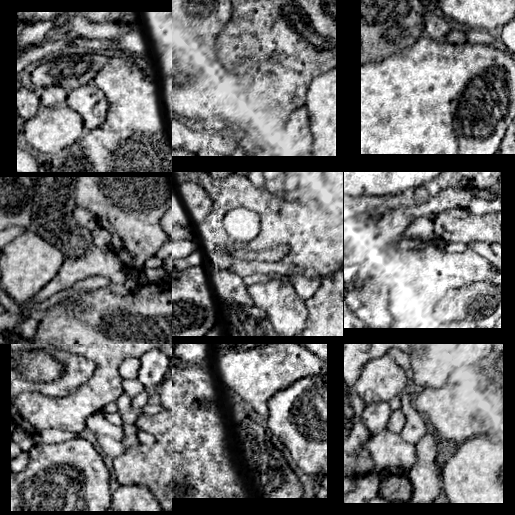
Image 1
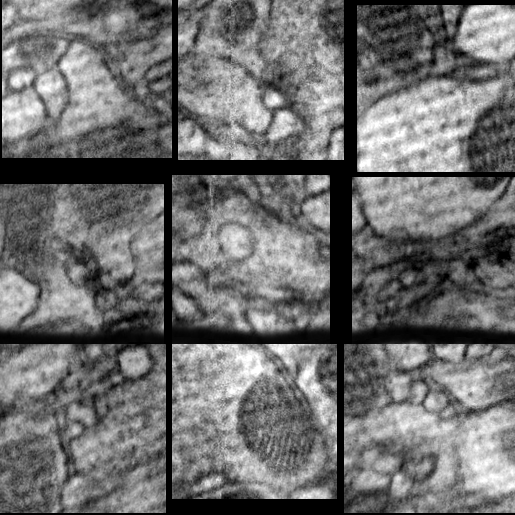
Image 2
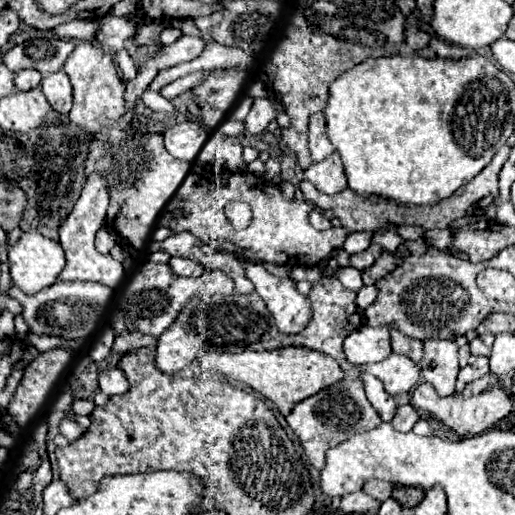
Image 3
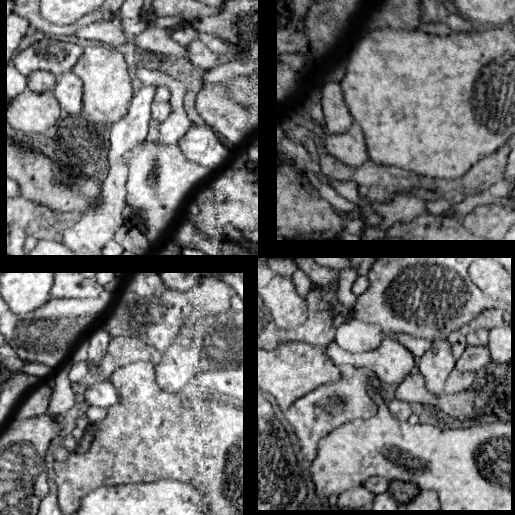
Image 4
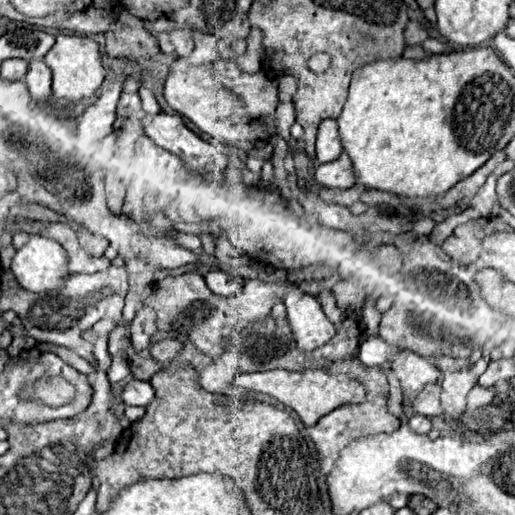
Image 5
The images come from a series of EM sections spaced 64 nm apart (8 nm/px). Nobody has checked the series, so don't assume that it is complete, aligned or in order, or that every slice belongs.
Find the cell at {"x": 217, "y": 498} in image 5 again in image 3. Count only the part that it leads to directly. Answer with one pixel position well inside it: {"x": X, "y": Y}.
{"x": 131, "y": 513}

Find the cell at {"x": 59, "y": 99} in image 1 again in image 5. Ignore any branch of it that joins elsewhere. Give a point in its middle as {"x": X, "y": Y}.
{"x": 14, "y": 68}

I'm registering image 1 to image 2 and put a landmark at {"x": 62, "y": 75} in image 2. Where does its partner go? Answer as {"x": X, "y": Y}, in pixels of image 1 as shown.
{"x": 98, "y": 90}

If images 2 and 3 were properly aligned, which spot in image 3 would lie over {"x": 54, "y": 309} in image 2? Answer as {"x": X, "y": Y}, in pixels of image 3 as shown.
{"x": 80, "y": 272}

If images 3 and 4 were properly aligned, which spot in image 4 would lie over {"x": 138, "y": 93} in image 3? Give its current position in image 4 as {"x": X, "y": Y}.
{"x": 148, "y": 97}

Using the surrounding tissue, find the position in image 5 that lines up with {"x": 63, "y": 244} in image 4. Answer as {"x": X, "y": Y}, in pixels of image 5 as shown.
{"x": 51, "y": 237}

